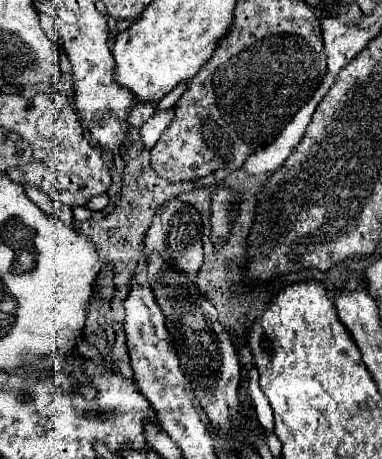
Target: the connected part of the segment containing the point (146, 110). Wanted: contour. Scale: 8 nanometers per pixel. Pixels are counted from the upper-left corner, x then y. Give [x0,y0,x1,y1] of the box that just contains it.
[128,103,157,128]

